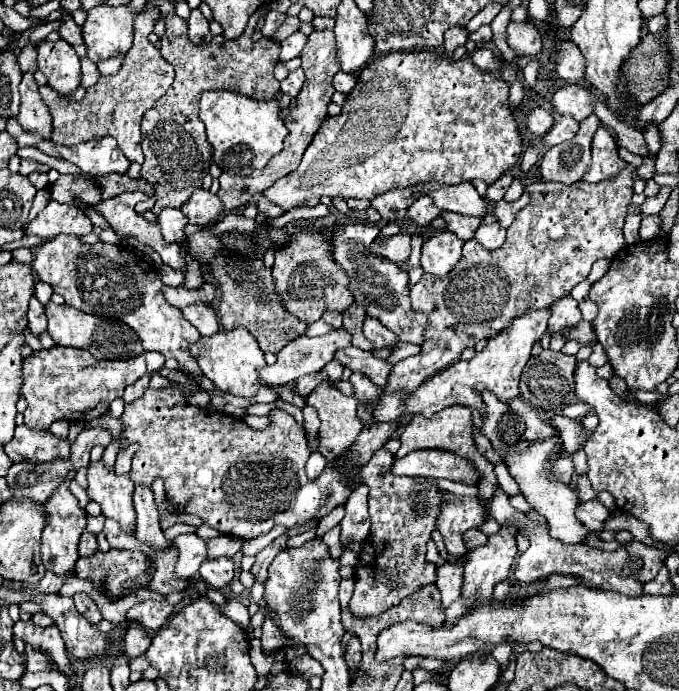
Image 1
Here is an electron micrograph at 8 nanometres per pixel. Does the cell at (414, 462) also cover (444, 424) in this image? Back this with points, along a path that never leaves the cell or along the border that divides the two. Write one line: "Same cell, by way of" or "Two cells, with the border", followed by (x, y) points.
Two cells, with the border (395, 457), (401, 458), (416, 450), (432, 448), (453, 452), (456, 456), (461, 456), (472, 463), (476, 472), (480, 475), (479, 484), (477, 485)

